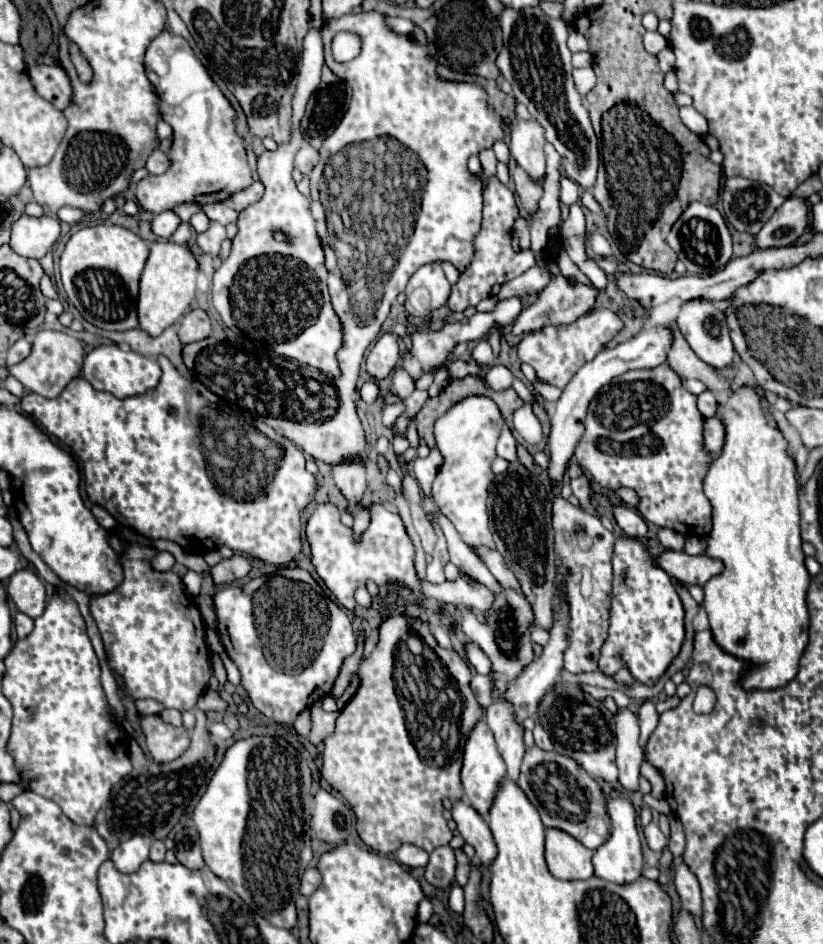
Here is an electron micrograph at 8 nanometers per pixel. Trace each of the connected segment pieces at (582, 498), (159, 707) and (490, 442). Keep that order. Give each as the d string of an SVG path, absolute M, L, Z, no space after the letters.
M585 474L579 476L579 478L575 478L575 480L571 480L571 490L579 498L581 508L587 510L589 514L595 514L595 508L589 502L589 498L591 498L591 480Z
M145 698L145 700L135 700L135 708L139 710L141 716L151 716L151 714L161 714L165 706L161 702L157 702L157 700Z
M467 396L453 404L437 422L435 422L435 440L437 448L443 454L443 464L433 482L433 500L437 508L453 522L465 544L471 548L479 544L495 546L489 532L487 516L487 486L493 480L491 462L495 460L495 444L499 438L505 420L497 404L487 396Z

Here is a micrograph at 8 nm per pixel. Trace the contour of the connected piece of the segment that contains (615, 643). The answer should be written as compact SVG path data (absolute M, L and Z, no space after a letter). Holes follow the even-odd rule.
M621 536L615 544L613 556L613 598L609 618L609 638L601 648L599 670L615 674L623 664L631 670L633 678L643 684L653 684L667 670L671 660L679 654L685 638L683 628L683 604L675 592L675 586L667 572L655 566L639 540ZM621 574L627 574L625 578Z

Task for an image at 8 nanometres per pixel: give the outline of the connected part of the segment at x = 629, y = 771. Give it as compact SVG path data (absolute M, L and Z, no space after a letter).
M619 708L615 714L615 745L619 784L625 790L639 790L639 766L643 762L643 750L639 746L637 716L629 708Z

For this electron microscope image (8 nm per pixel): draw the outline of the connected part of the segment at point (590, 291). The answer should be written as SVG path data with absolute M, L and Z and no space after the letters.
M559 272L551 278L549 286L519 314L519 318L513 324L513 334L531 334L531 332L537 332L545 326L571 324L577 318L581 318L583 314L587 314L589 310L593 310L597 296L599 296L599 290L595 286L583 284L577 278L569 278Z

